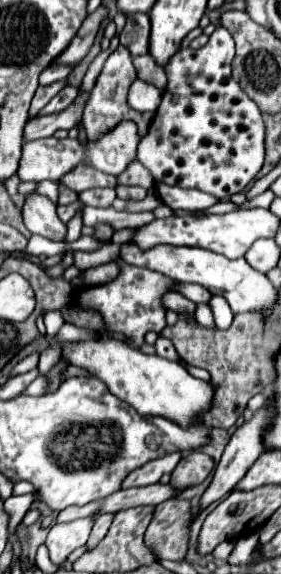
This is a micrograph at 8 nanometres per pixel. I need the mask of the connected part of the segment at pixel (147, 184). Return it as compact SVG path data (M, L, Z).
M131 162L129 166L127 166L127 170L125 172L121 172L119 176L117 176L117 184L131 184L131 186L143 186L143 188L151 188L153 184L155 184L155 180L151 178L151 172L149 170L145 170L143 168L143 164L141 162Z

